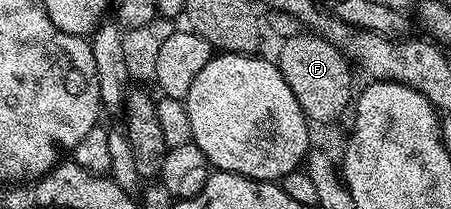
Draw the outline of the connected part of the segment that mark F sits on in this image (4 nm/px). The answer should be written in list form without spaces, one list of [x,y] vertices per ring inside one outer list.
[[[302,33],[284,39],[279,46],[279,55],[275,57],[277,69],[283,75],[287,87],[291,87],[291,95],[295,95],[299,107],[310,122],[318,121],[325,125],[328,121],[335,120],[345,108],[345,112],[350,108],[355,93],[354,70],[341,50],[313,33]]]

